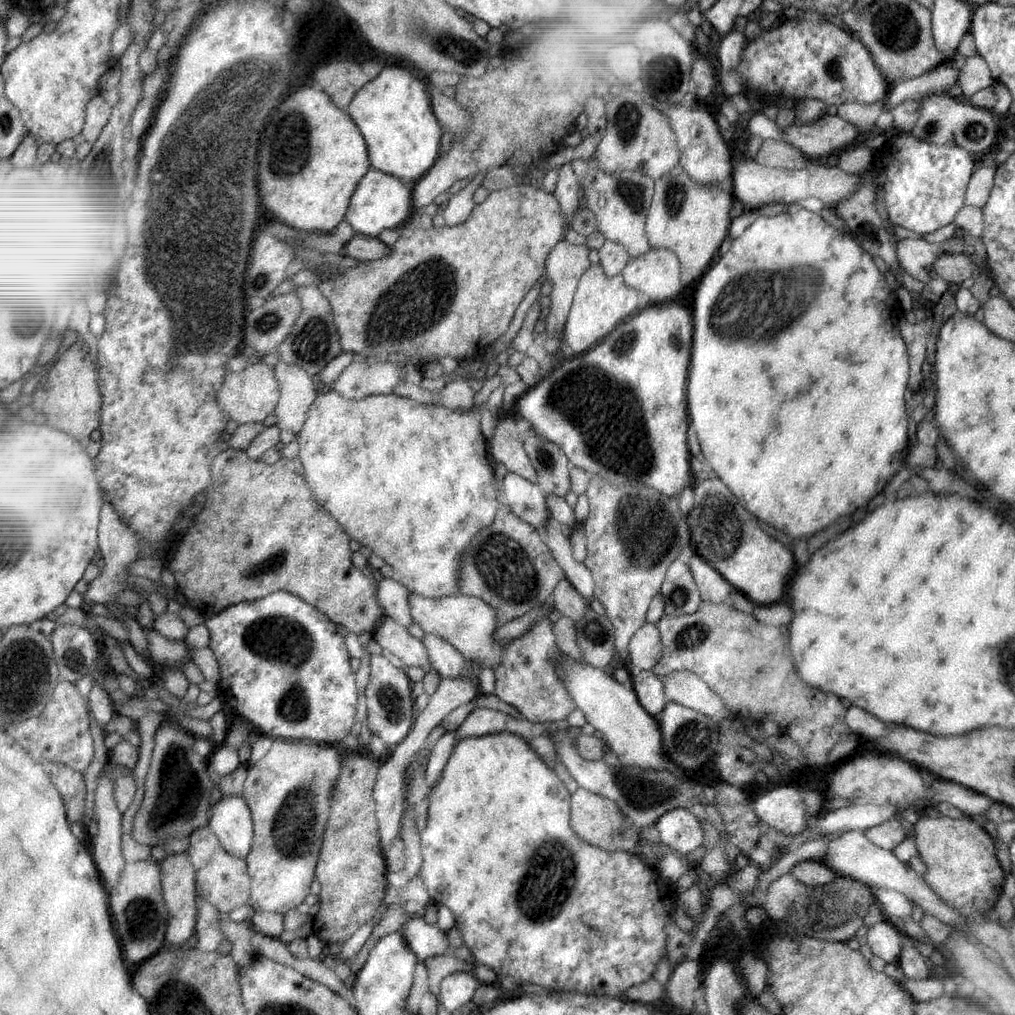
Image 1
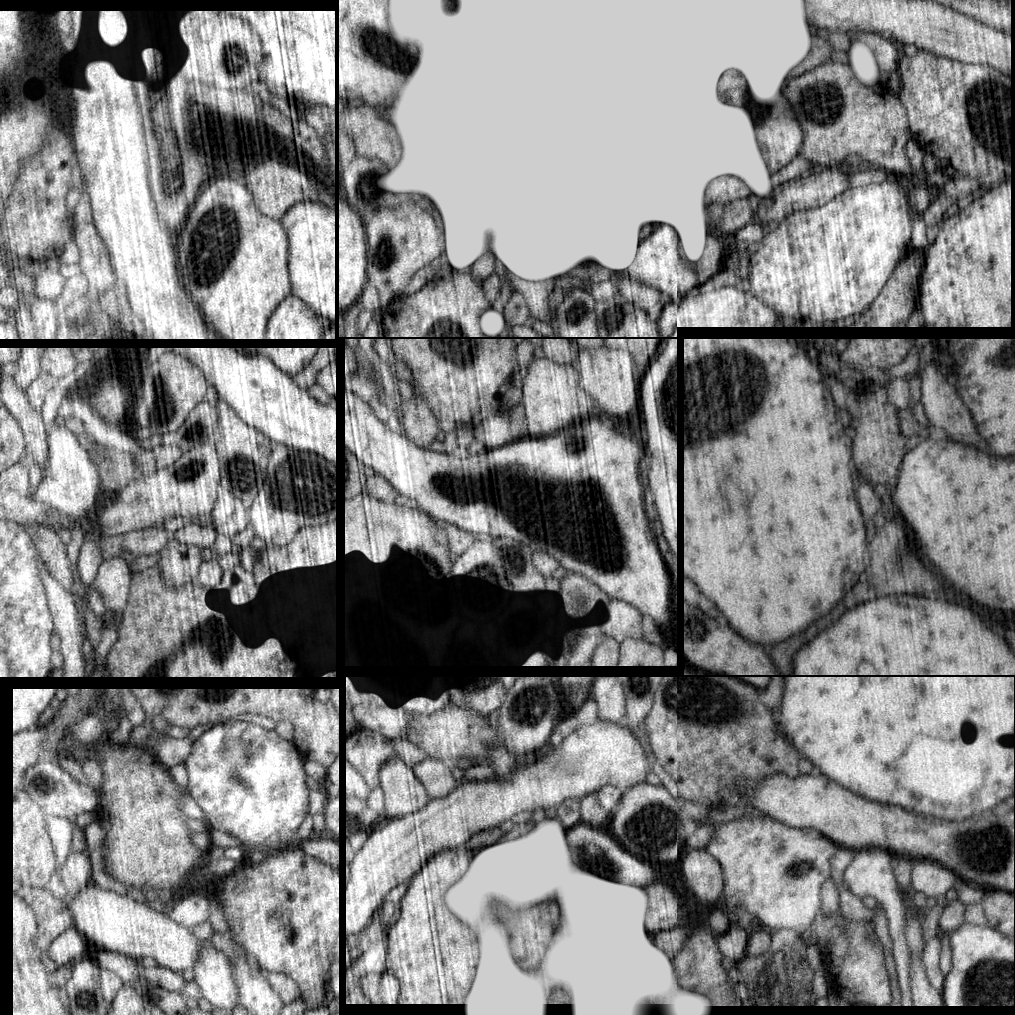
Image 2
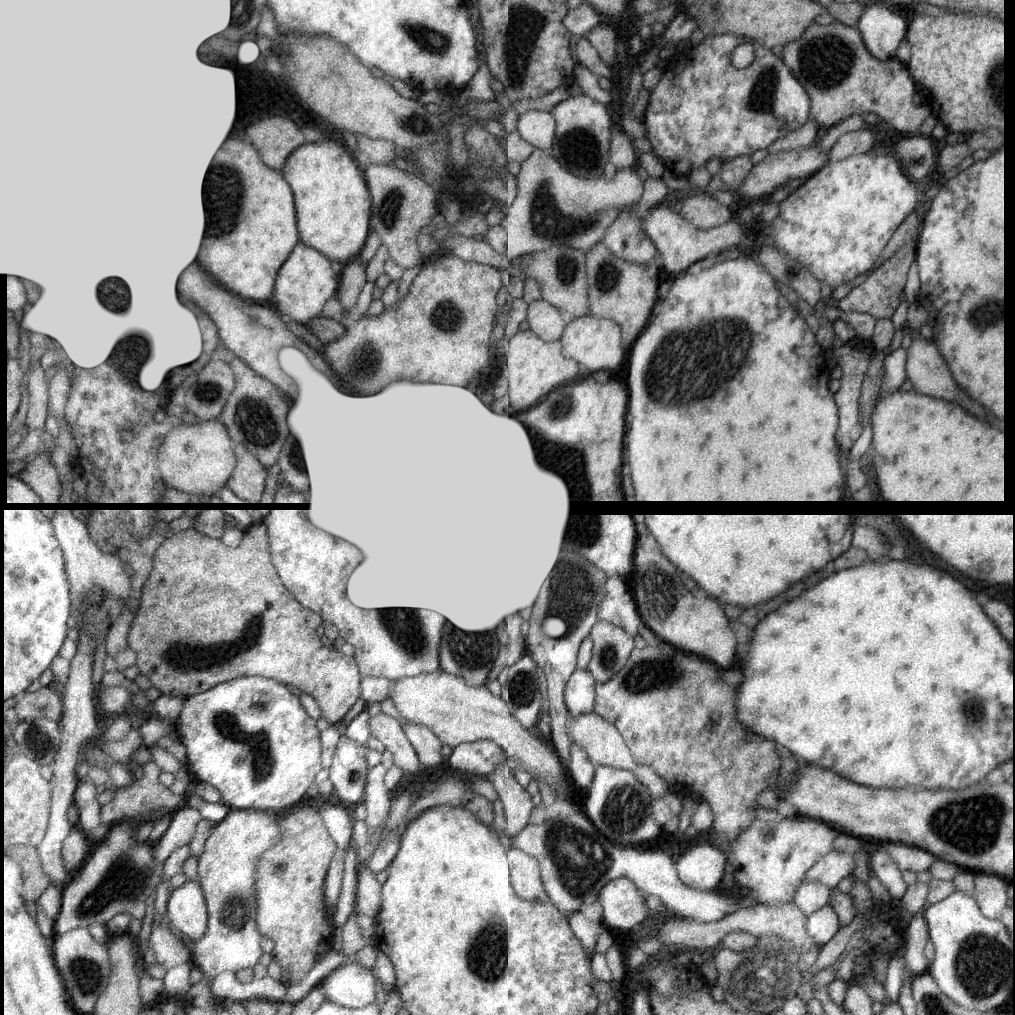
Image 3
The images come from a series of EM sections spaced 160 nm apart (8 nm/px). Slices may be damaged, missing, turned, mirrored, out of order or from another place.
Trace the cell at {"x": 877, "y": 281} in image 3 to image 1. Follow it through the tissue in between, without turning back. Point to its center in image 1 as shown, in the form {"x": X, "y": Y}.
{"x": 912, "y": 253}

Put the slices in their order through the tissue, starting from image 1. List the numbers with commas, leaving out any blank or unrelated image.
1, 3, 2

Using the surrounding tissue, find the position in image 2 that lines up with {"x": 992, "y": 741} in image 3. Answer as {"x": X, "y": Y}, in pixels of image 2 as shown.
{"x": 1006, "y": 765}

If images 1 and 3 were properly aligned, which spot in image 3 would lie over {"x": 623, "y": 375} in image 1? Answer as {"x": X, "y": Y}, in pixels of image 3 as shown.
{"x": 566, "y": 424}

